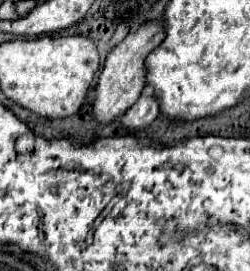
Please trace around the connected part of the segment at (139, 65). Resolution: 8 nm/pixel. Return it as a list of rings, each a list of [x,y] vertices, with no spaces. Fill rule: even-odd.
[[[151,20],[147,24],[143,24],[143,28],[137,28],[135,32],[129,32],[127,38],[113,46],[111,52],[107,54],[107,60],[105,60],[105,66],[99,74],[99,82],[97,82],[97,100],[93,104],[93,114],[99,122],[107,124],[119,116],[123,116],[127,112],[127,108],[131,108],[141,90],[145,88],[145,58],[149,56],[151,50],[155,50],[155,46],[161,44],[165,36],[165,28],[163,28],[163,22],[161,20]]]

